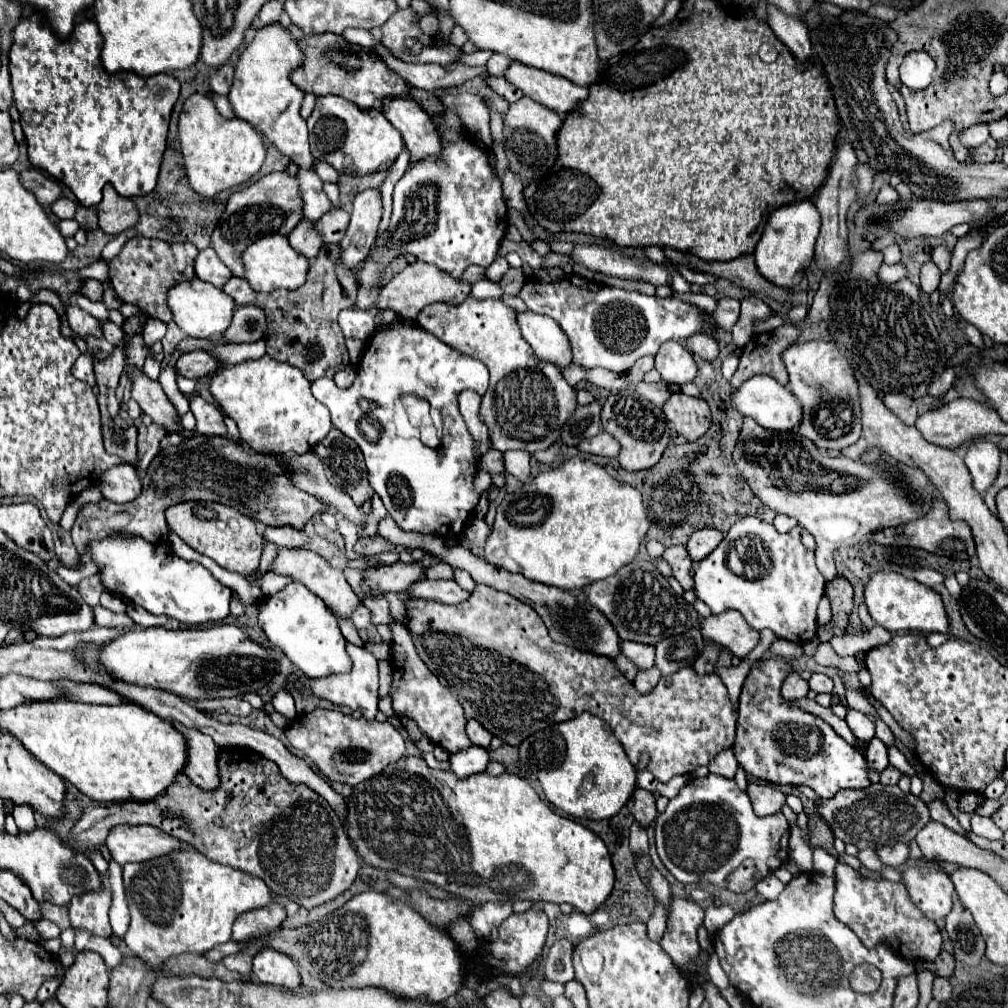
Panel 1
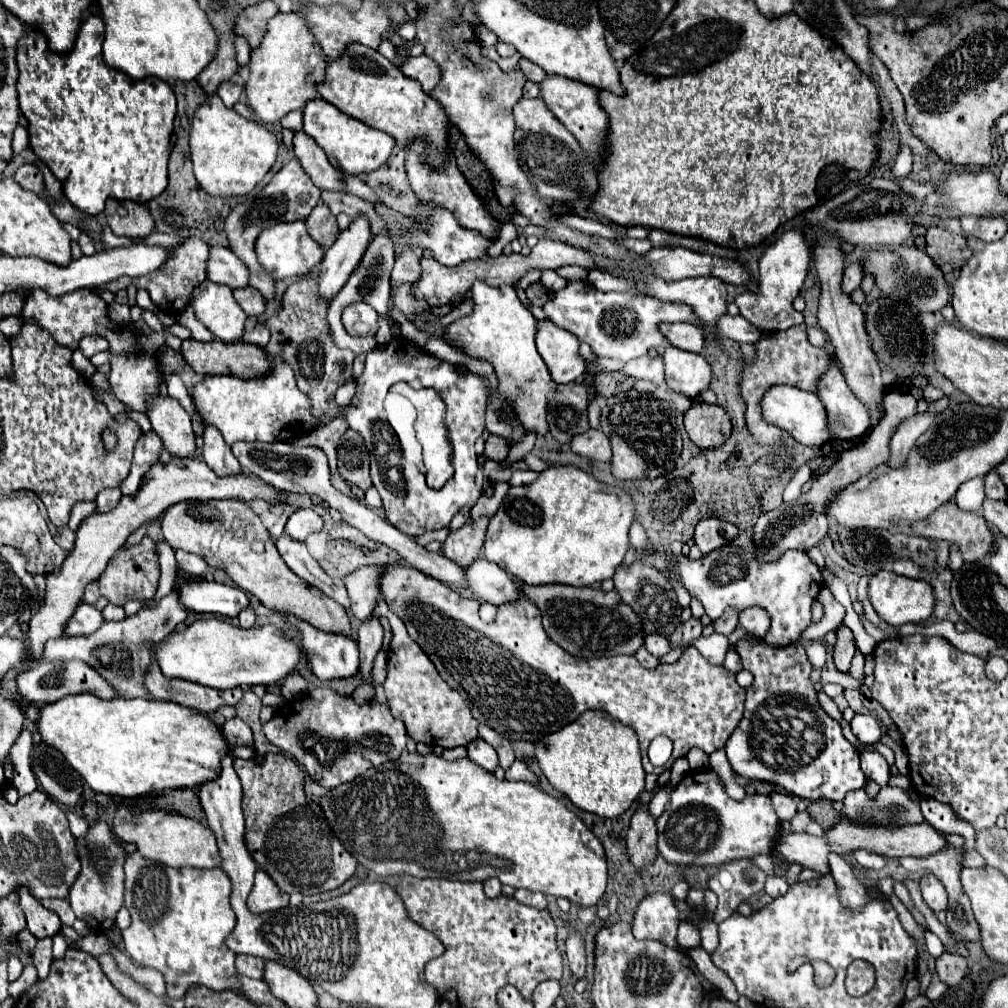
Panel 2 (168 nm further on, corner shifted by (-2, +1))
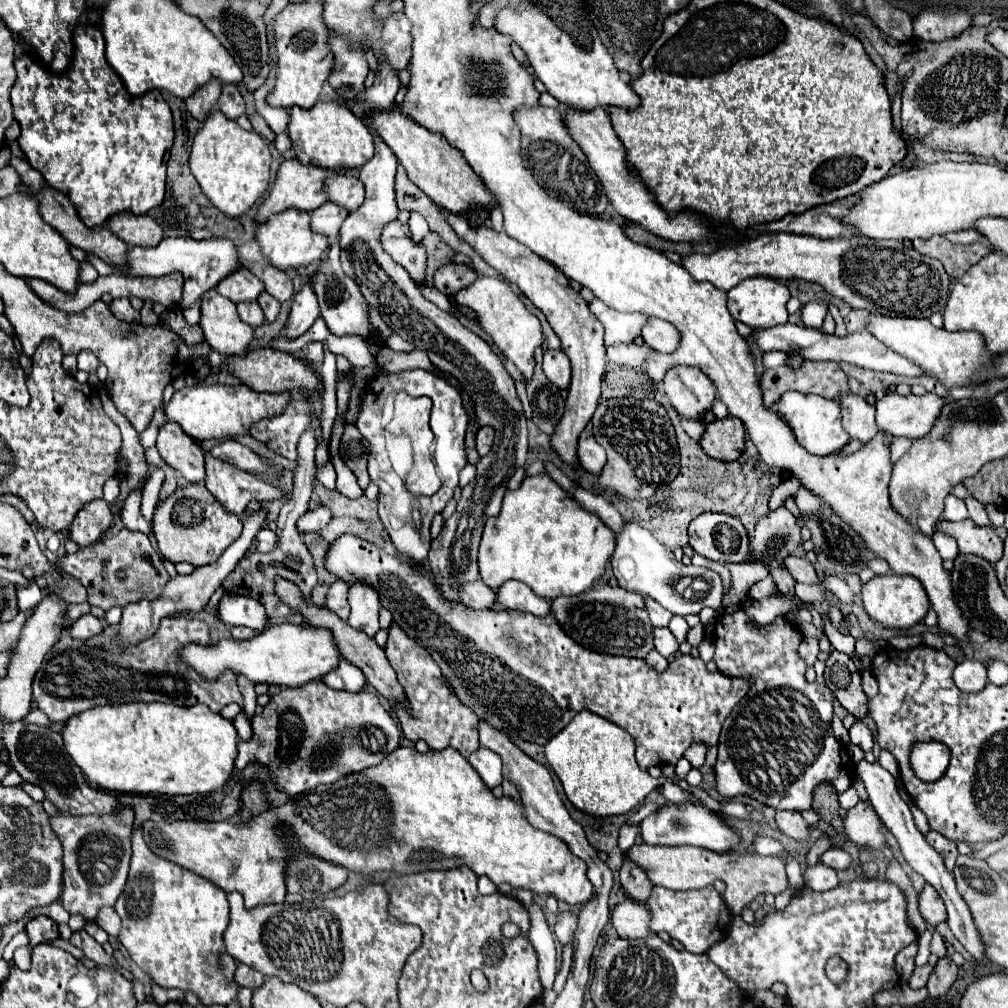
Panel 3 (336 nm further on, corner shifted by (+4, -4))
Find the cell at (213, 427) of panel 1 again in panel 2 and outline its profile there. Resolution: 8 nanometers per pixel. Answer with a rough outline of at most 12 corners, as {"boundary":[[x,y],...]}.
{"boundary":[[204,425],[204,461],[220,477],[240,473],[220,431]]}

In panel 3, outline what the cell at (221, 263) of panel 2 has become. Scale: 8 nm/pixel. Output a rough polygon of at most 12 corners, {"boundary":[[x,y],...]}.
{"boundary":[[244,268],[218,284],[238,304],[256,300],[264,282]]}

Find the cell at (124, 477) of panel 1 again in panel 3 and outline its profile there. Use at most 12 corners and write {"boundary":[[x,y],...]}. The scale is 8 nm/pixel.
{"boundary":[[106,500],[88,502],[68,528],[78,546],[92,546],[114,526]]}

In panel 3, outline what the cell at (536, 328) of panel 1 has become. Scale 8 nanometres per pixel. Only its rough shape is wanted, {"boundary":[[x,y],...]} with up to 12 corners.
{"boundary":[[558,350],[544,352],[546,378],[566,390],[570,360]]}

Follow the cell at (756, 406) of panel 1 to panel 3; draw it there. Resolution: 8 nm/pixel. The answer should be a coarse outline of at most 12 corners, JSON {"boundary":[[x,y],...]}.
{"boundary":[[786,392],[776,410],[798,442],[818,456],[852,438],[840,404]]}

